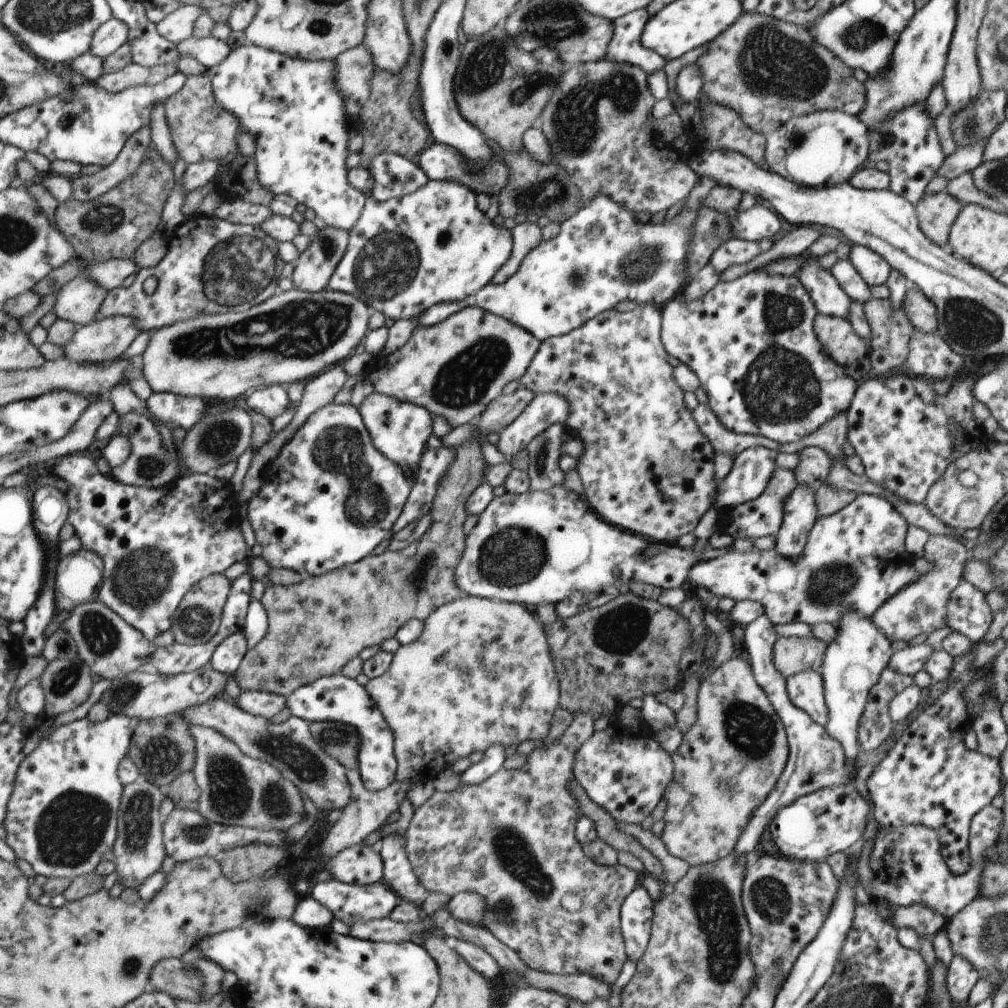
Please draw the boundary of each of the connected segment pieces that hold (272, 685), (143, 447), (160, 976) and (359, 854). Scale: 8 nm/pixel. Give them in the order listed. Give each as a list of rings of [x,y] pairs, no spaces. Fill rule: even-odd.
[[[520,387],[509,395],[501,394],[495,398],[484,410],[484,414],[475,421],[480,436],[464,442],[455,448],[456,458],[450,464],[450,470],[440,478],[438,492],[434,496],[430,515],[432,522],[426,534],[410,542],[408,546],[397,551],[384,551],[380,555],[368,555],[342,568],[332,570],[326,574],[307,576],[302,582],[294,585],[267,585],[262,606],[267,612],[268,628],[264,638],[246,653],[240,668],[233,674],[234,680],[243,692],[264,691],[287,697],[301,686],[318,680],[320,676],[327,677],[341,672],[344,665],[352,658],[358,657],[364,648],[380,645],[384,640],[394,638],[398,628],[404,626],[408,620],[424,621],[443,604],[466,596],[464,590],[458,588],[454,580],[454,570],[462,558],[465,547],[464,521],[466,516],[466,500],[476,490],[480,480],[484,480],[484,466],[482,442],[490,436],[490,432],[500,433],[513,420],[516,420],[527,404],[534,400],[534,394],[526,388]]]
[[[238,406],[226,412],[220,412],[216,408],[214,414],[207,409],[204,418],[192,430],[186,430],[181,446],[172,442],[171,448],[166,447],[162,430],[158,430],[158,426],[155,426],[146,414],[128,412],[119,417],[117,428],[119,434],[130,438],[131,457],[126,459],[124,464],[114,467],[110,476],[116,482],[146,488],[158,488],[166,486],[168,482],[176,482],[178,478],[183,477],[182,469],[186,469],[190,474],[213,474],[224,464],[238,460],[238,456],[248,448],[252,436],[250,414]]]
[[[171,956],[154,964],[149,976],[149,988],[168,993],[174,999],[199,1002],[198,995],[204,990],[206,978],[198,966]]]
[[[364,842],[338,852],[321,868],[328,870],[333,879],[346,884],[368,886],[383,880],[381,854],[377,846]]]

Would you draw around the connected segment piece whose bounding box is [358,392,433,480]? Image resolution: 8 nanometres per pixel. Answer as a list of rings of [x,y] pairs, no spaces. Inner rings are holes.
[[[373,392],[368,395],[358,408],[366,430],[372,438],[374,448],[378,448],[386,458],[398,464],[404,476],[411,480],[418,470],[422,453],[427,446],[427,440],[432,434],[433,415],[424,408],[412,402],[400,402],[384,394]]]

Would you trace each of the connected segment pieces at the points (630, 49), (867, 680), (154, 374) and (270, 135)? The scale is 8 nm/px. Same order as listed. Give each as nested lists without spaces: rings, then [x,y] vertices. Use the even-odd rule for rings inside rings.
[[[638,9],[613,20],[614,36],[608,44],[604,61],[618,64],[632,64],[642,68],[646,74],[662,70],[667,61],[654,50],[642,46],[641,38],[644,26],[649,21],[646,9]]]
[[[846,612],[836,628],[838,628],[838,636],[834,642],[827,645],[818,670],[823,678],[825,701],[828,707],[829,719],[825,728],[834,740],[842,744],[848,766],[852,766],[854,772],[857,772],[856,758],[861,752],[858,746],[860,718],[864,714],[868,694],[878,682],[893,652],[891,642],[884,632],[878,630],[872,618],[866,618],[864,614],[860,616],[858,612]]]
[[[293,287],[285,292],[279,290],[250,308],[182,320],[152,332],[147,348],[141,354],[146,382],[154,393],[207,400],[230,400],[273,384],[287,386],[293,382],[306,382],[326,366],[343,363],[354,354],[368,329],[371,312],[367,303],[348,293],[327,289],[311,293]]]
[[[245,44],[234,48],[224,62],[207,70],[212,79],[218,106],[230,111],[241,122],[256,142],[256,180],[262,188],[270,190],[274,196],[290,195],[297,202],[314,210],[316,222],[334,226],[342,230],[352,230],[360,218],[368,194],[356,190],[348,182],[346,159],[348,150],[348,119],[346,102],[338,90],[334,76],[334,60],[304,60],[290,58],[276,50],[268,50],[256,44]]]

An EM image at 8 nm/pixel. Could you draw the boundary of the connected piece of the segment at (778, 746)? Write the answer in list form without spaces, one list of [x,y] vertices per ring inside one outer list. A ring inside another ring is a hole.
[[[732,656],[702,681],[697,694],[697,708],[696,722],[683,734],[680,748],[671,753],[674,776],[663,796],[667,811],[661,834],[666,850],[690,866],[710,864],[732,853],[754,810],[768,798],[778,782],[789,756],[784,726],[746,660]]]

